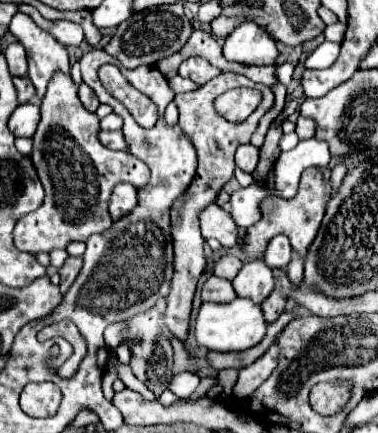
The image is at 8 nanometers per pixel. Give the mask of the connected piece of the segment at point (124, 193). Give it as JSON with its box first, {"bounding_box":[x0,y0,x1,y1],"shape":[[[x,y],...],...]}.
{"bounding_box":[109,184,137,220],"shape":[[[121,184],[113,190],[111,194],[111,202],[109,202],[109,212],[113,220],[123,218],[125,214],[129,214],[133,208],[137,206],[137,190],[129,184]]]}

